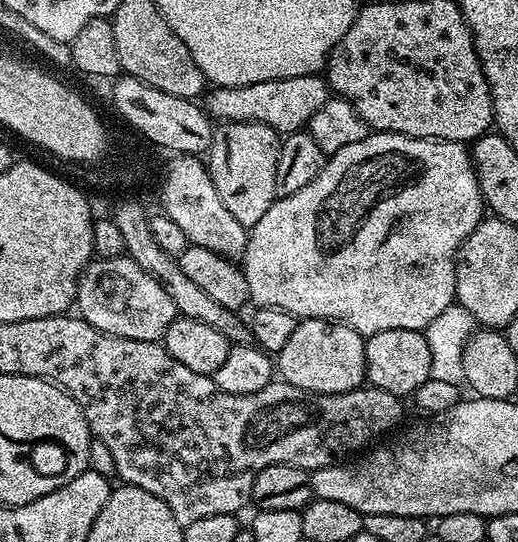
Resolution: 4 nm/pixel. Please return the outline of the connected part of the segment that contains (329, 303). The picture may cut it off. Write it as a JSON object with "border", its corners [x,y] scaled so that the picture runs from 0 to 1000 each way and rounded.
{"border":[[[716,242],[695,262],[680,262],[680,269],[664,269],[664,277],[649,277],[627,290],[622,312],[595,336],[595,343],[579,343],[571,358],[537,362],[525,380],[517,380],[517,395],[502,402],[490,419],[481,423],[475,439],[475,465],[463,476],[467,504],[475,507],[483,554],[496,566],[533,565],[541,572],[556,572],[568,583],[595,590],[643,590],[670,598],[701,624],[718,616],[734,616],[734,609],[820,609],[844,587],[857,579],[869,563],[878,559],[876,489],[884,459],[919,424],[919,417],[934,402],[934,378],[923,330],[915,319],[915,297],[907,293],[907,273],[880,258],[820,258],[795,255],[763,244]]]}

